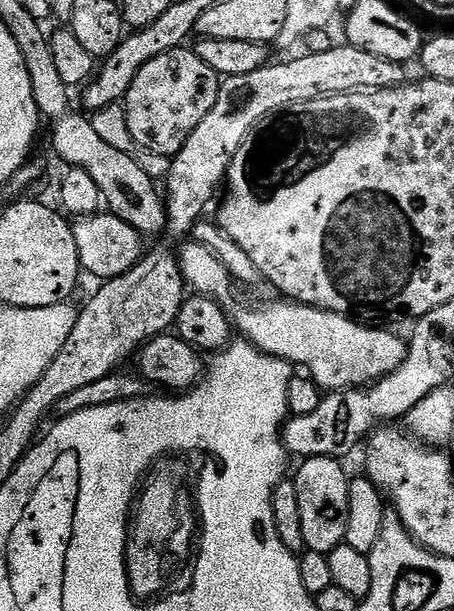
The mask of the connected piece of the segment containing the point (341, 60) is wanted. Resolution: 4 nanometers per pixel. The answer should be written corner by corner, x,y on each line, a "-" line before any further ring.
335,44
328,52
312,54
302,53
301,58
292,58
289,62
273,61
267,66
258,68
258,72
249,72
246,76
230,76
224,78
220,84
218,100
214,100
214,108
190,132
190,140
186,140
184,147
171,159
168,170
168,194
166,190
166,230
172,234
188,234
200,222
200,217
208,210
216,189
221,189
222,183
228,177
228,169
238,148
265,120
287,111
293,104
306,100
318,100
331,94
345,94
355,90
381,90
396,86
403,86
409,81
409,67
402,62
391,62
382,56
374,56
374,52
362,52
362,48
347,44

